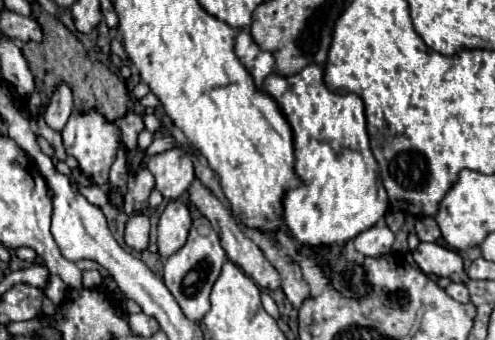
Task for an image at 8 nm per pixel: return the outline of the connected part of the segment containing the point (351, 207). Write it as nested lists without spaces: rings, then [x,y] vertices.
[[[308,64],[304,70],[292,76],[280,76],[272,72],[264,80],[264,90],[280,104],[284,116],[294,130],[296,146],[296,172],[304,180],[302,186],[288,190],[284,196],[284,224],[288,226],[294,240],[302,246],[342,246],[362,230],[372,228],[389,211],[386,190],[380,182],[378,162],[370,150],[370,138],[366,130],[364,102],[356,94],[338,96],[324,84],[322,64]]]

